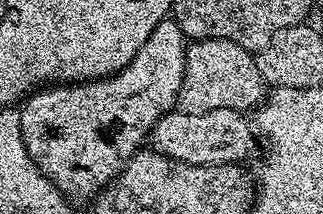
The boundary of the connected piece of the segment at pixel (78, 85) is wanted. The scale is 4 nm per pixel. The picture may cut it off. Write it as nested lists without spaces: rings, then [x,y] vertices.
[[[168,17],[159,22],[157,29],[153,29],[149,41],[141,45],[137,57],[133,57],[133,61],[129,61],[129,65],[125,65],[125,69],[116,75],[106,79],[63,81],[58,85],[44,86],[26,96],[25,102],[18,108],[23,144],[36,167],[63,195],[94,197],[123,172],[123,166],[144,146],[156,121],[178,104],[188,42],[174,18]]]

